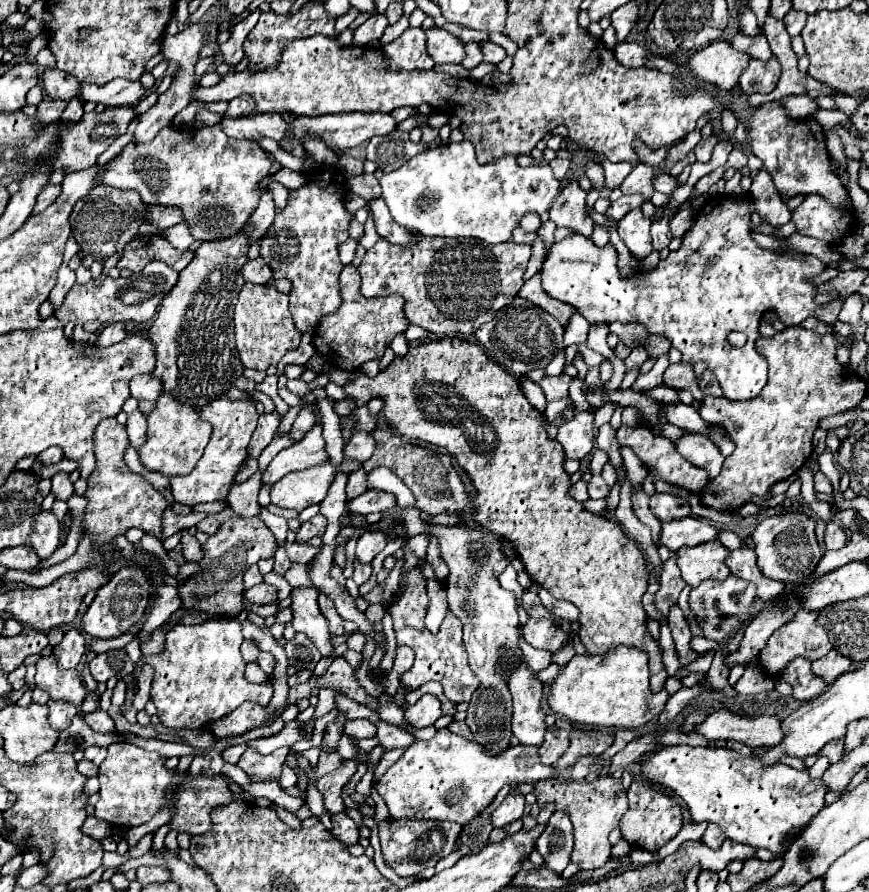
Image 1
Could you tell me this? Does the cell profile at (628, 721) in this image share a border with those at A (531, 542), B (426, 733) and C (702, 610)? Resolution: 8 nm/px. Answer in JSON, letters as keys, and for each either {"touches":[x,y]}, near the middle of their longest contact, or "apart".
{"A":{"touches":[638,649]},"B":"apart","C":"apart"}

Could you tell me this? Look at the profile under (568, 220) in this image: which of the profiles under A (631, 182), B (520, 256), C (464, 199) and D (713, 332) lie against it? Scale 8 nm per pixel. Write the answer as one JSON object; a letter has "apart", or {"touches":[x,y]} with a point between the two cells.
{"A":"apart","B":"apart","C":{"touches":[554,199]},"D":{"touches":[582,234]}}

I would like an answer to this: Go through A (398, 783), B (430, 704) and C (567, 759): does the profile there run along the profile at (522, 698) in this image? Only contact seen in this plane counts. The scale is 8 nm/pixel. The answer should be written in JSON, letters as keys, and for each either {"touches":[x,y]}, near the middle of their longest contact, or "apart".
{"A":{"touches":[528,744]},"B":"apart","C":"apart"}

